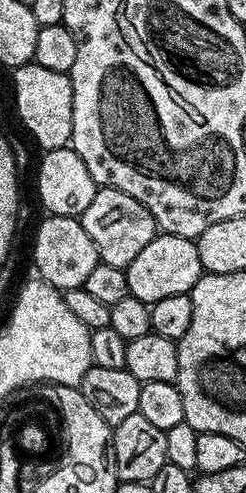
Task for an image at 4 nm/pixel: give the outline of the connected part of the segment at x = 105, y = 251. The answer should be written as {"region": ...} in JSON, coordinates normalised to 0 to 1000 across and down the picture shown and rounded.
{"region":[[[439,377],[390,383],[362,422],[346,422],[329,436],[329,448],[346,471],[362,471],[362,487],[378,487],[394,503],[407,531],[504,544],[585,507],[589,495],[606,495],[606,487],[622,487],[638,473],[622,438],[606,422],[589,422],[589,414]]]}

